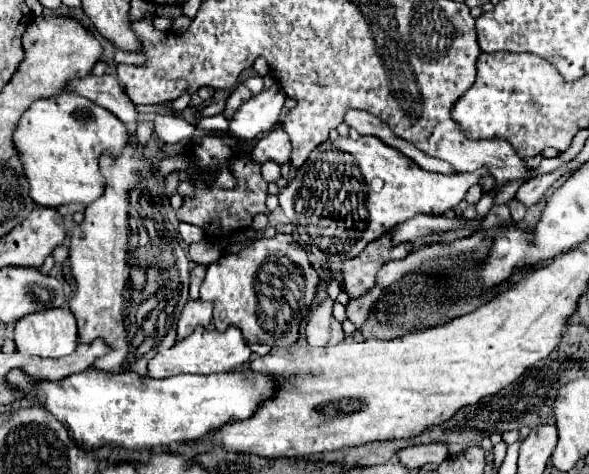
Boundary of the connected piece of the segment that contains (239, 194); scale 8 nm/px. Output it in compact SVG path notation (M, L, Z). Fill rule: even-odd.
M247 150L239 152L229 162L229 170L237 178L237 186L233 190L209 190L209 194L203 194L201 188L195 188L195 192L191 196L183 198L183 204L177 210L177 220L203 228L207 238L211 238L217 234L219 228L225 232L249 228L257 214L269 214L269 210L265 206L267 182L261 176L261 164L251 160L251 152L247 152Z

